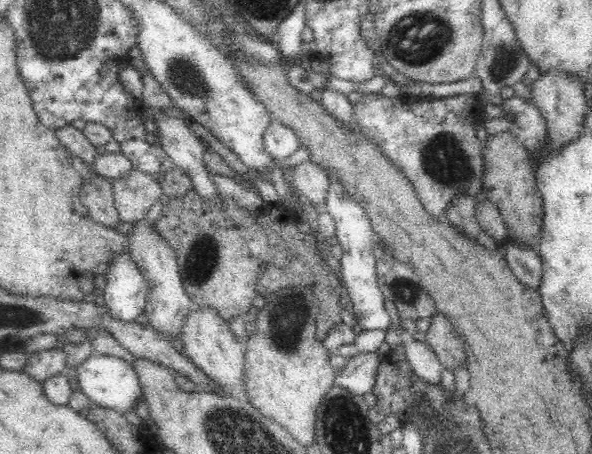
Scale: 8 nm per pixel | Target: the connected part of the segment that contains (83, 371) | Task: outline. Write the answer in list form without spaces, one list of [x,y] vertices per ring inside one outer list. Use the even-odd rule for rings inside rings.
[[[92,352],[82,363],[74,366],[80,391],[100,407],[126,412],[134,408],[136,400],[143,398],[136,371],[126,361],[114,356]]]

